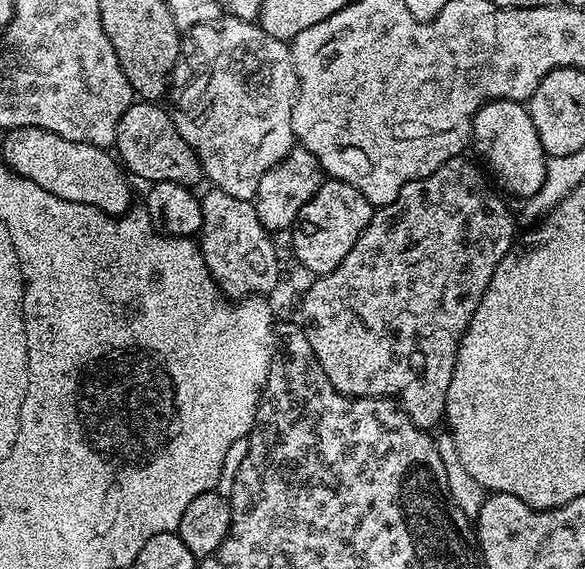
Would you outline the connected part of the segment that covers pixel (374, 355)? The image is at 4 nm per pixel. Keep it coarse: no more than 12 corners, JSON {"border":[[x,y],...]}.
{"border":[[463,155],[300,300],[344,396],[444,420],[518,236]]}

